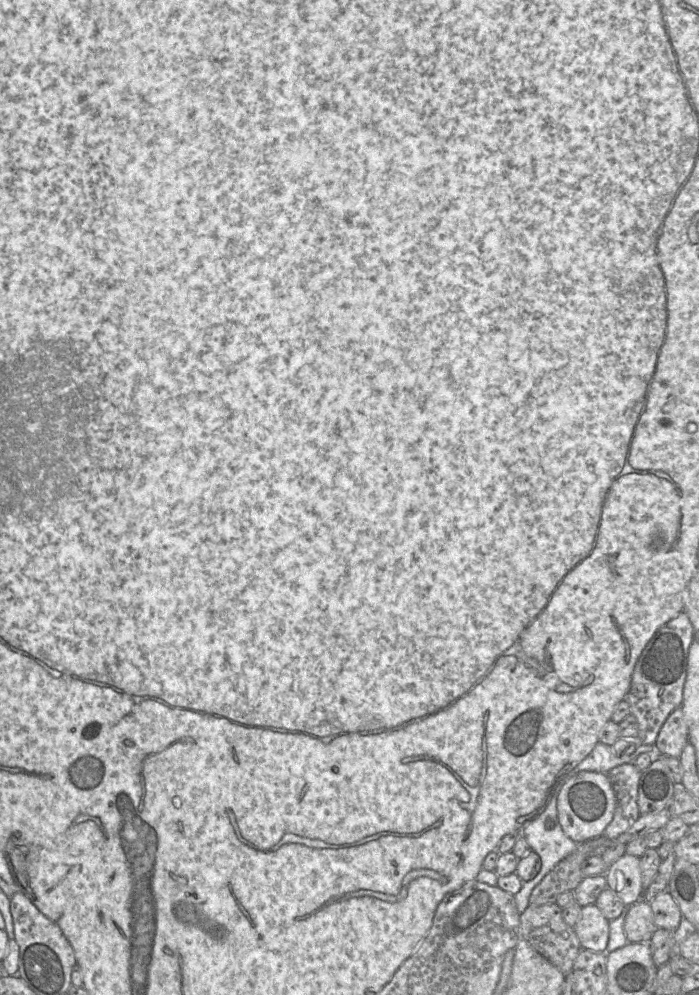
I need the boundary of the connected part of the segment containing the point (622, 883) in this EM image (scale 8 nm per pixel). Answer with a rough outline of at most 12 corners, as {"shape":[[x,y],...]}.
{"shape":[[625,853],[607,869],[607,887],[626,906],[643,898],[640,858]]}

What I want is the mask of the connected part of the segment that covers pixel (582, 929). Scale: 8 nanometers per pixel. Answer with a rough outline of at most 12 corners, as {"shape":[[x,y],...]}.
{"shape":[[595,904],[573,927],[581,948],[605,951],[609,922]]}

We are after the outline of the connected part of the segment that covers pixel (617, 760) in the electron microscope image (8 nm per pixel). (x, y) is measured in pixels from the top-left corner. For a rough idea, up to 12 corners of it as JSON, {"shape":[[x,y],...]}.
{"shape":[[598,742],[571,770],[607,774],[622,764],[635,765],[642,753],[657,754],[655,744],[641,744],[632,755],[618,756]]}

